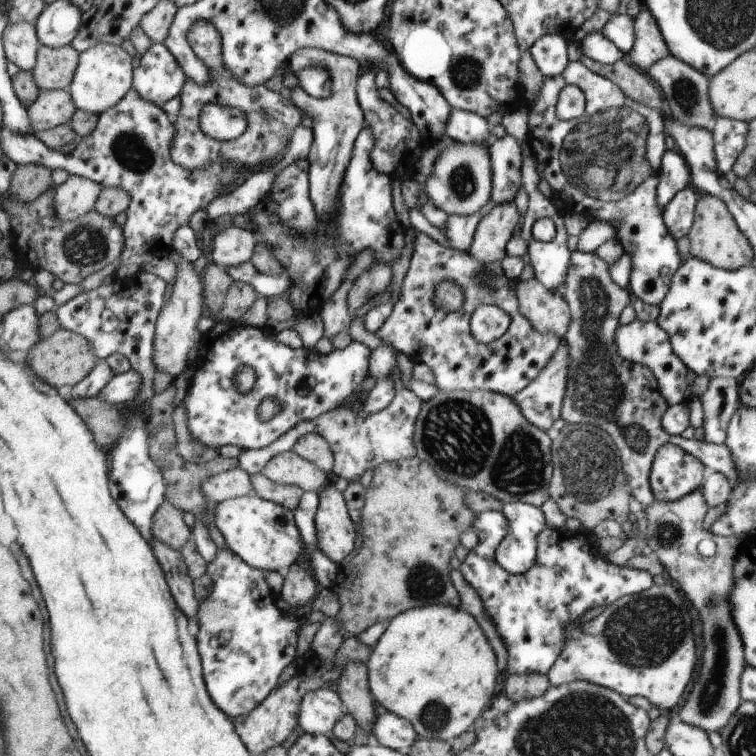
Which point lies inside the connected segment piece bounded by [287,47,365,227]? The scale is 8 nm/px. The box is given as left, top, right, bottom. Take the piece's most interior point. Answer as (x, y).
(336, 121)

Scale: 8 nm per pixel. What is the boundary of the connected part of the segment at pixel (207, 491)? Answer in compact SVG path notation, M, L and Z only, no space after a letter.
M237 466L209 476L202 483L201 490L205 499L220 503L235 497L252 494L253 486L248 471L241 470L241 467Z

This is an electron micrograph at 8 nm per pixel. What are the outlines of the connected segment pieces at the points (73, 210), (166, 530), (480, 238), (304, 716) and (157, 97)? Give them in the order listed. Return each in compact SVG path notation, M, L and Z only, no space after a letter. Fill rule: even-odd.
M70 175L62 185L57 186L57 214L61 217L61 220L64 220L65 222L83 217L84 214L95 210L97 201L100 200L100 194L103 192L103 190L104 187L102 184L95 182L93 179L79 175Z
M164 501L151 518L151 536L176 551L183 548L185 540L190 538L181 513L177 507Z
M513 203L493 205L475 226L469 254L482 265L499 263L507 254L507 244L519 214Z
M332 687L306 692L298 706L298 724L305 733L324 735L345 714L340 695Z
M151 43L150 47L138 56L137 66L133 69L133 90L149 102L163 107L171 97L183 92L184 82L187 80L183 68L163 43Z

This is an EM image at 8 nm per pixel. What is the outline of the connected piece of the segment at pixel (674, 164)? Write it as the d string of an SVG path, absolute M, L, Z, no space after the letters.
M665 149L660 156L655 158L658 164L659 184L656 186L656 198L660 211L671 197L683 187L690 184L689 172L683 158L673 152L673 149Z

